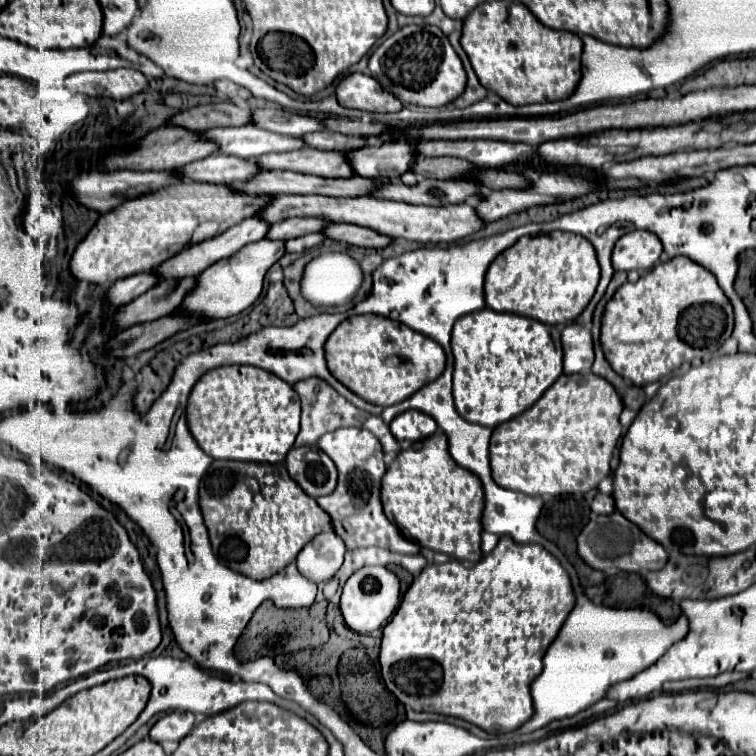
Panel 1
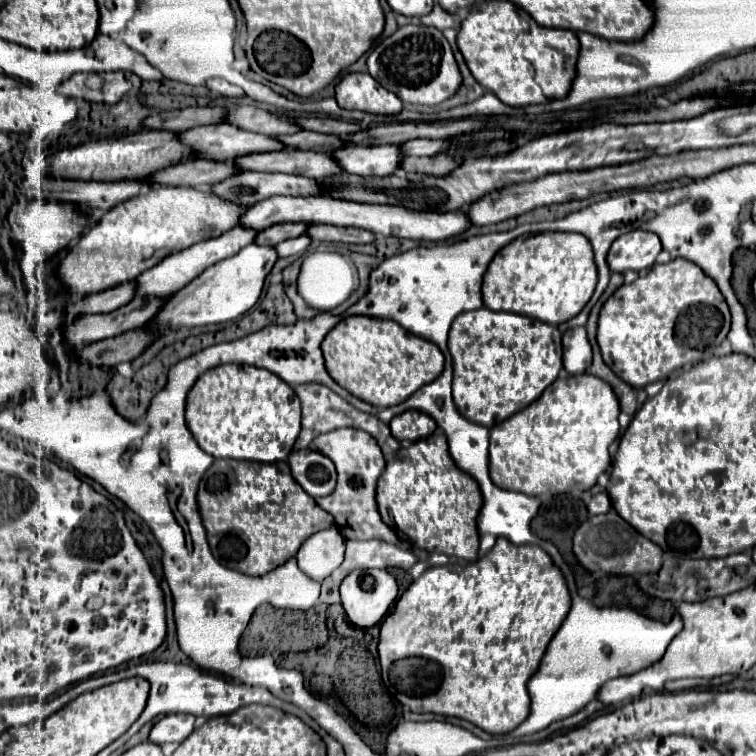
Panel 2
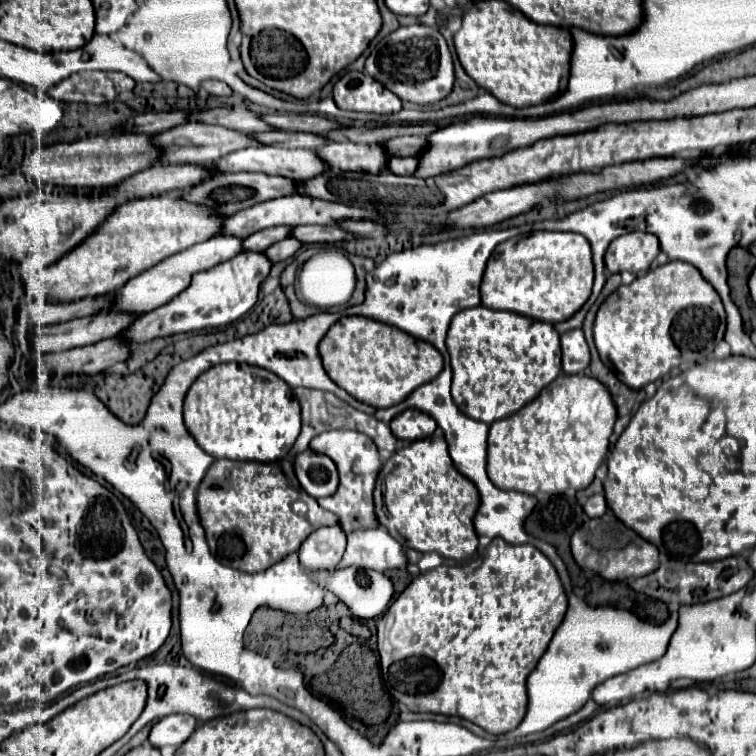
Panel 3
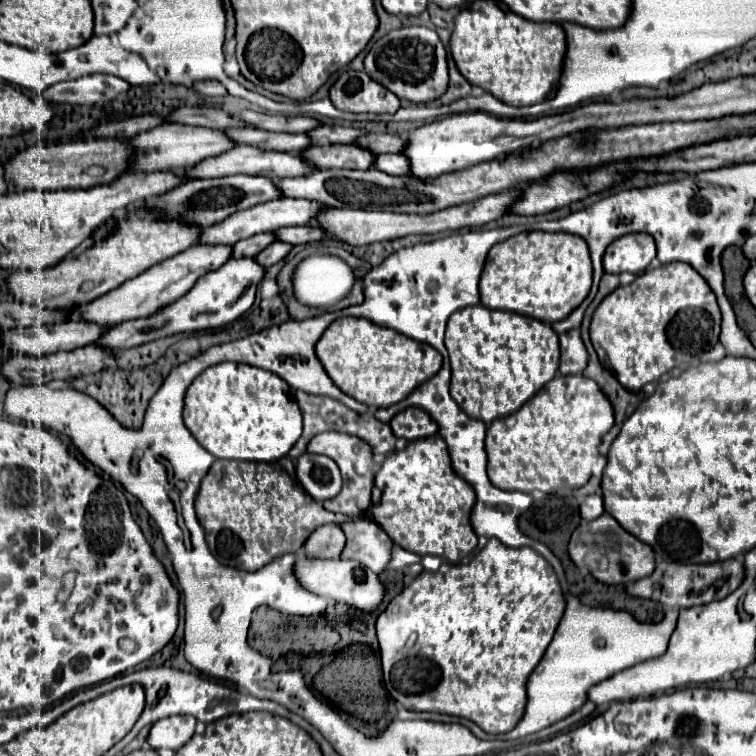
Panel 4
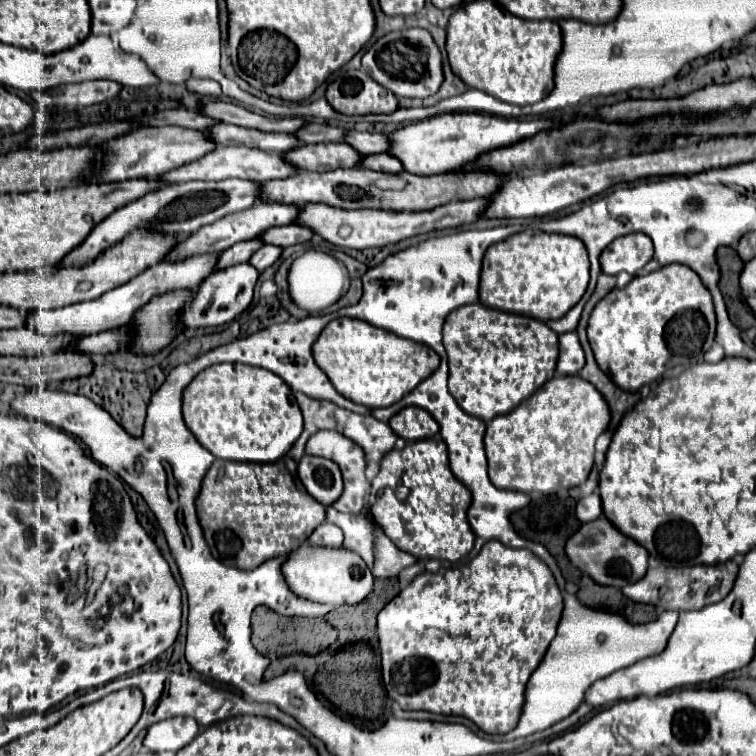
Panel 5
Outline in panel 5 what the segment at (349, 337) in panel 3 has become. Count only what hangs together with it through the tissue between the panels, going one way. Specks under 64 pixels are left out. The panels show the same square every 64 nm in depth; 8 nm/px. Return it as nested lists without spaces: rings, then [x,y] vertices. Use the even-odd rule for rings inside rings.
[[[356,318],[332,320],[314,342],[312,352],[316,364],[326,372],[334,388],[370,410],[386,408],[402,400],[440,366],[440,356],[432,348]]]

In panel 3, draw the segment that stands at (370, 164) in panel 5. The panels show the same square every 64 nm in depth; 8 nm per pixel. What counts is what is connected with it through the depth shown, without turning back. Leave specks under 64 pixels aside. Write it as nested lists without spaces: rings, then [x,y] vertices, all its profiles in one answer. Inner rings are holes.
[[[390,156],[388,160],[388,170],[400,176],[412,176],[418,168],[418,158],[398,158],[398,156]]]

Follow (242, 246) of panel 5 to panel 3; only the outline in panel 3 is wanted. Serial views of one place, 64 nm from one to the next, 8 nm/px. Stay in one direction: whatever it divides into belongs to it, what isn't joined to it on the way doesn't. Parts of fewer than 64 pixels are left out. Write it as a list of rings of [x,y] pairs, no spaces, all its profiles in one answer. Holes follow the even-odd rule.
[[[272,226],[272,228],[264,228],[252,236],[248,236],[244,240],[244,250],[254,250],[254,252],[264,252],[266,248],[270,248],[272,244],[290,238],[292,236],[292,228],[288,226]]]

